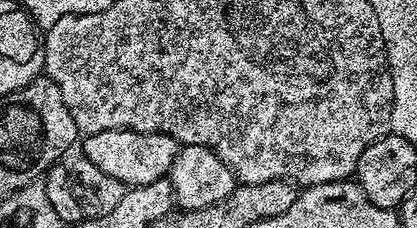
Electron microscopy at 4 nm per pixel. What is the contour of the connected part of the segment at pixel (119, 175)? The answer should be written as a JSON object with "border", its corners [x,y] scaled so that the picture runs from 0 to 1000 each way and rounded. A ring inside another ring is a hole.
{"border":[[[278,566],[211,588],[192,623],[189,671],[218,697],[218,715],[228,715],[247,768],[266,768],[266,785],[285,785],[285,803],[317,820],[398,789],[410,715],[420,715],[427,649],[422,610],[410,592]]]}

